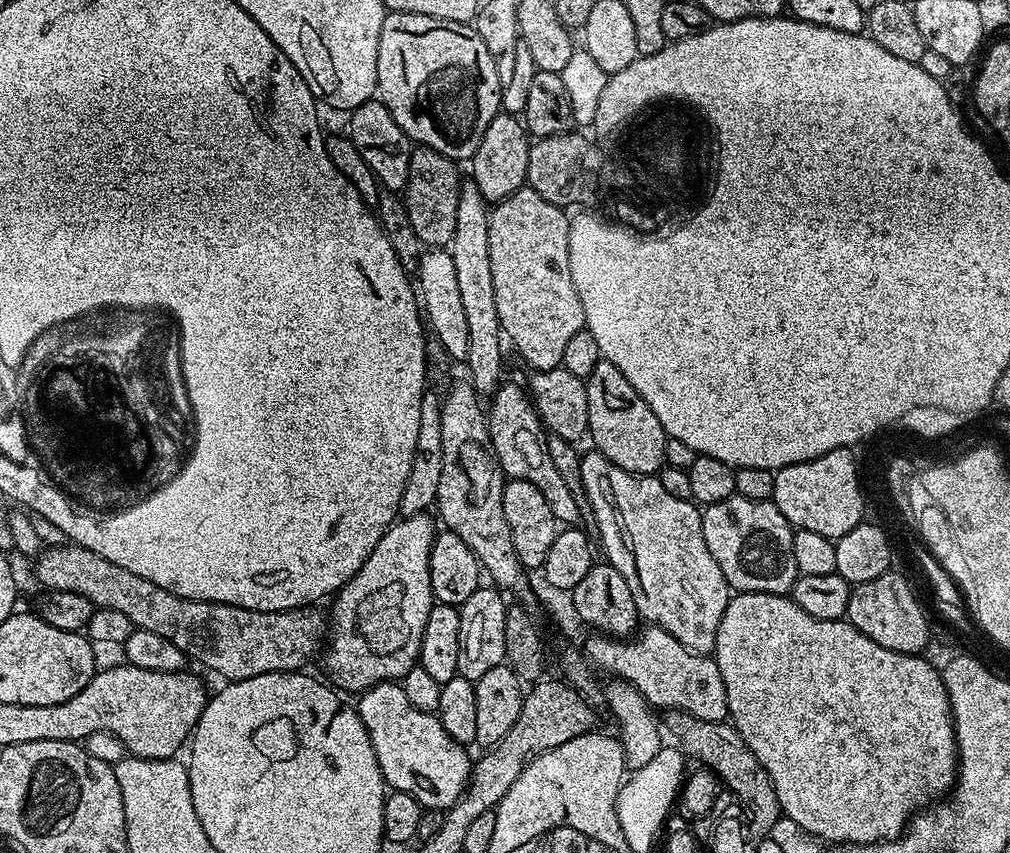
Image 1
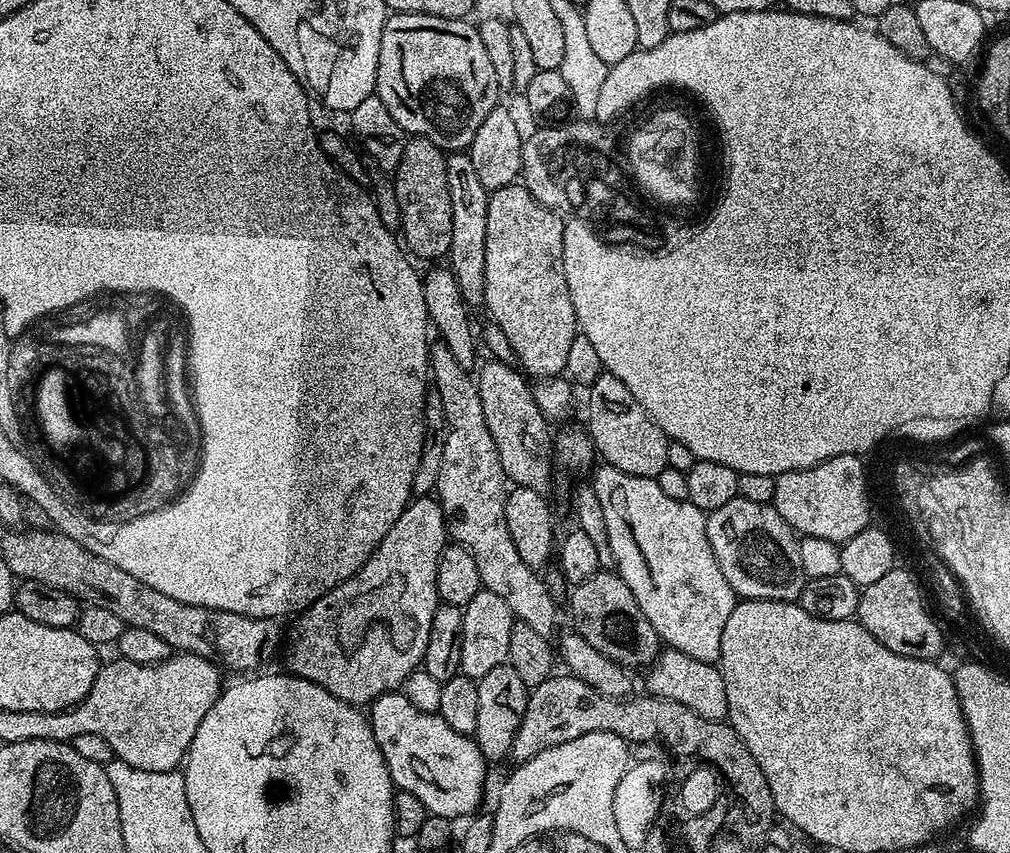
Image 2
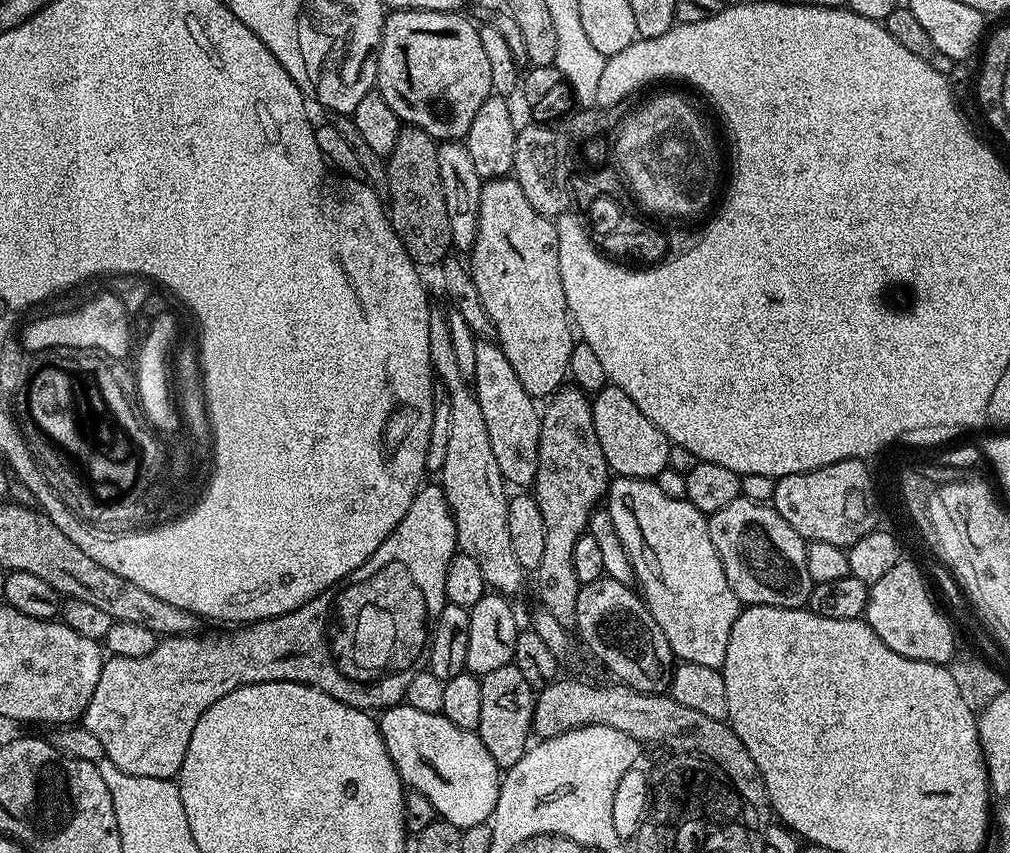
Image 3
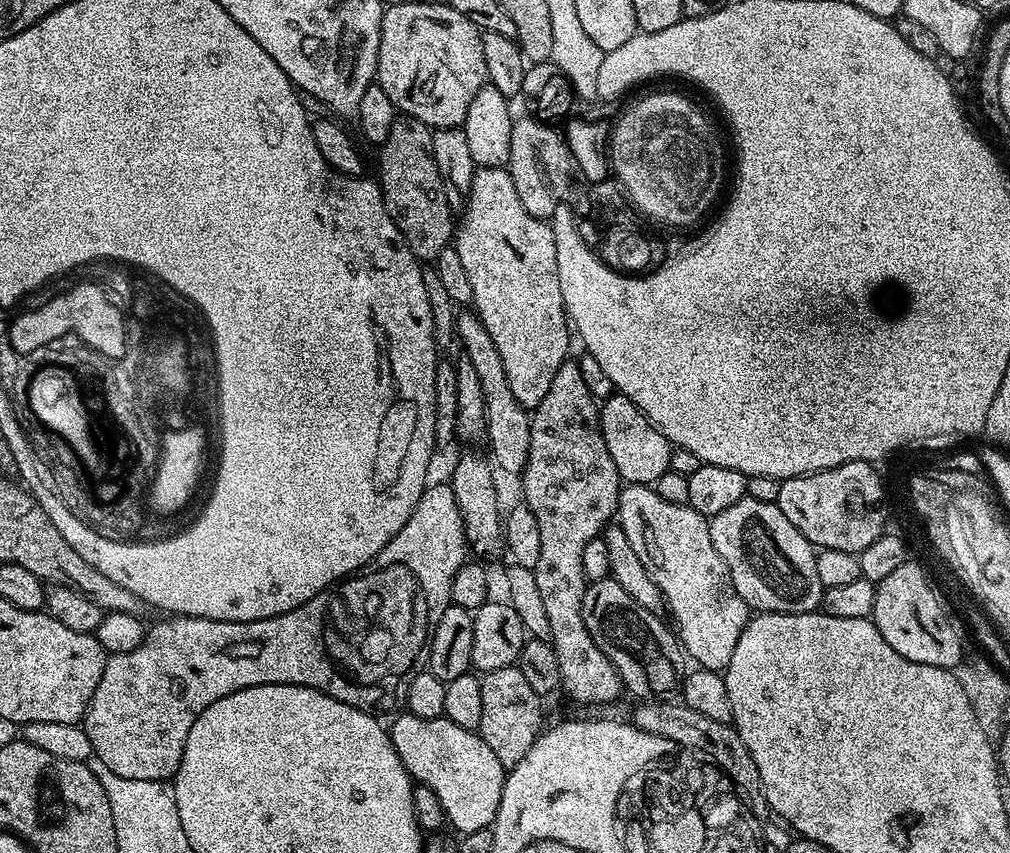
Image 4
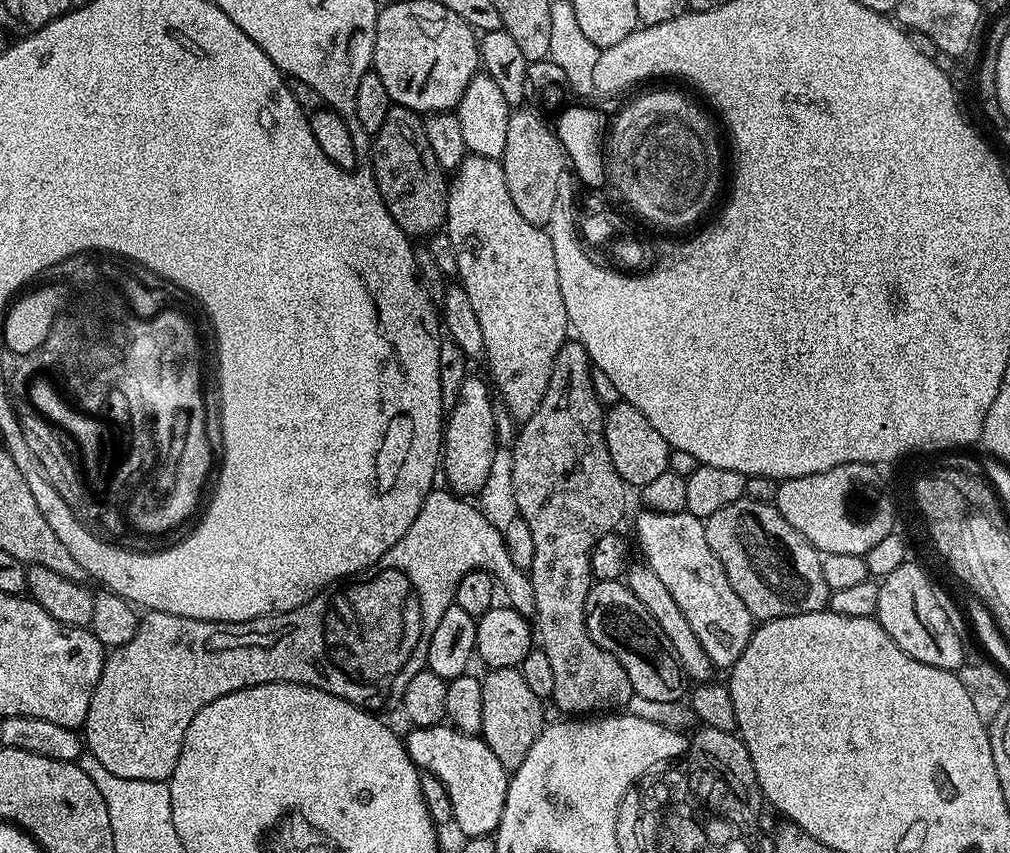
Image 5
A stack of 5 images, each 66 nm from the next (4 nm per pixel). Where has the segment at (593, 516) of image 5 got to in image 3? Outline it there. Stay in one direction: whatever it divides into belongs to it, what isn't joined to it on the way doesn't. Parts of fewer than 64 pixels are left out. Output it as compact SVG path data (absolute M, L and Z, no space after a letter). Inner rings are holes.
M564 386L547 401L547 404L548 409L545 407L540 417L538 470L534 481L538 510L542 510L542 522L546 522L546 547L542 553L542 562L538 562L534 570L534 576L536 592L544 603L541 604L543 611L554 614L554 618L558 618L558 622L565 626L572 626L576 622L576 607L581 586L578 574L574 574L574 542L578 542L578 538L587 533L588 519L605 499L610 483L610 469L602 454L602 446L598 446L598 434L594 434L594 418L589 397L575 386Z

